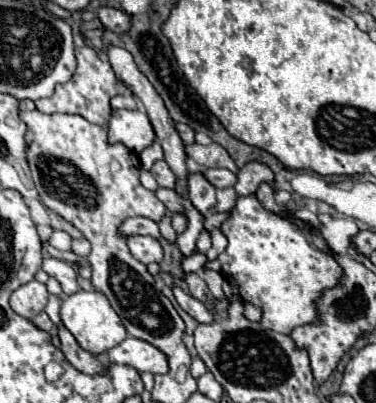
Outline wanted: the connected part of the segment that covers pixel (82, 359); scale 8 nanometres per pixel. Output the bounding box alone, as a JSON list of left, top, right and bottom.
[59,325,107,375]

